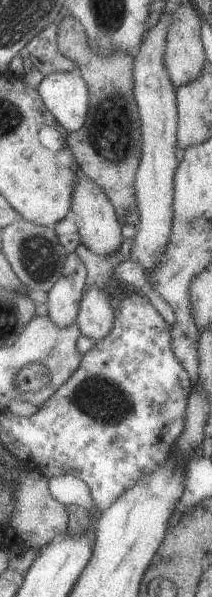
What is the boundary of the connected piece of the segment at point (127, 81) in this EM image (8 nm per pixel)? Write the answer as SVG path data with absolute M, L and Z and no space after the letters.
M71 16L60 19L56 30L59 52L73 61L87 84L89 108L85 124L75 132L66 132L65 144L71 149L80 171L89 177L109 198L119 226L136 226L139 222L135 204L134 178L141 158L140 118L133 94L133 55L113 50L107 56L93 52L87 44L84 28Z

